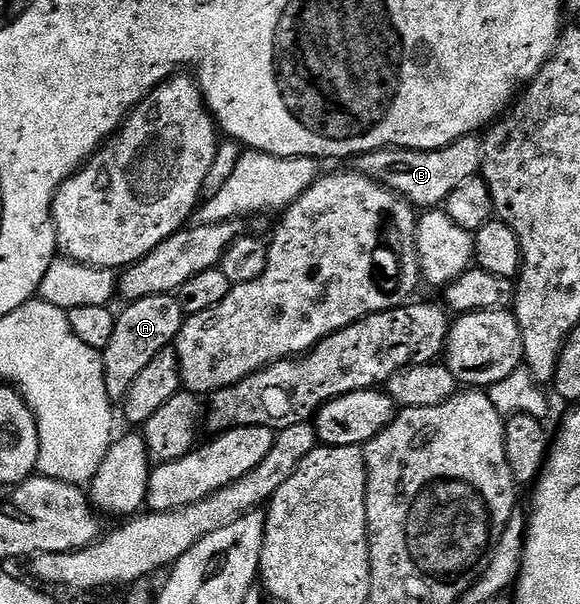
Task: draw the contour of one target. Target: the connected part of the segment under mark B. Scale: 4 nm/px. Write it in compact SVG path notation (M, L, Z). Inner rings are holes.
M468 136L436 150L402 150L390 146L358 155L353 166L366 178L381 183L386 190L392 190L416 208L439 208L446 203L449 192L482 171L483 144L478 137Z

